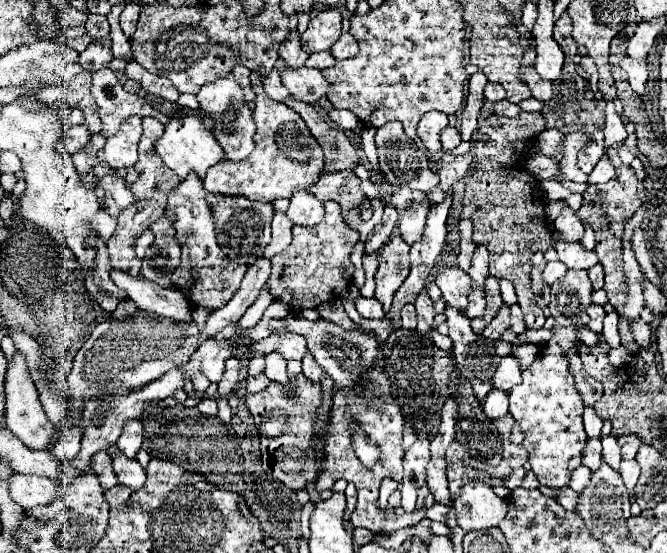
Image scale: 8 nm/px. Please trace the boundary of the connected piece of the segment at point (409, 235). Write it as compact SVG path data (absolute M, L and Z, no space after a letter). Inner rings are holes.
M412 202L405 209L401 218L399 229L403 240L412 245L423 233L428 214L428 204L426 202Z

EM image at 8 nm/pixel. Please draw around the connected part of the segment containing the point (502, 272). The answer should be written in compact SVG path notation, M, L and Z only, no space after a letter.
M522 112L516 118L488 116L472 134L472 164L466 174L466 194L460 218L472 222L474 244L492 244L494 254L490 254L490 274L496 278L506 278L516 286L518 304L522 308L528 328L540 328L540 308L530 290L530 260L538 250L552 248L552 238L546 228L544 208L548 204L546 192L542 192L538 178L526 172L526 160L530 152L526 144L534 142L538 134L546 128L542 114Z

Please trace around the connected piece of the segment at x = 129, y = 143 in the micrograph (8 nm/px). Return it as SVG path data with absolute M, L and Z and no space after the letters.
M132 116L124 120L118 128L116 134L106 138L106 144L102 148L102 160L112 168L112 170L126 170L132 166L138 158L138 142L142 136L142 126L140 118Z

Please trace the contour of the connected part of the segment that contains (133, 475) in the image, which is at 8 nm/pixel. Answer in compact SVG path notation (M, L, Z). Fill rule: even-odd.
M110 446L106 452L112 456L112 468L118 478L118 484L124 484L132 490L138 490L144 486L146 474L144 474L142 466L138 464L138 460L124 458L124 454L120 454L120 450L116 446Z

